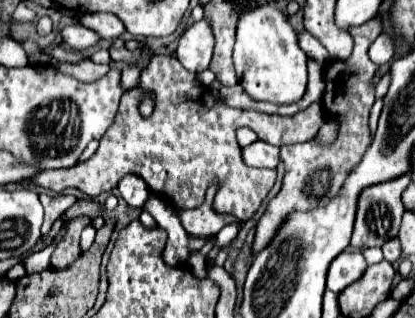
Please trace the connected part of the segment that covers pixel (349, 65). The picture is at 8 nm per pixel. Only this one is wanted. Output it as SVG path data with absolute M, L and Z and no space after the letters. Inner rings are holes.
M379 17L367 21L365 25L351 27L349 33L355 39L355 49L353 49L351 57L345 61L331 61L325 67L327 89L323 95L323 107L325 107L329 119L339 123L337 139L331 145L307 141L307 143L281 147L281 159L285 163L283 187L281 187L279 195L269 201L267 211L263 213L261 221L257 223L253 253L259 253L259 249L263 249L263 245L267 245L267 241L273 237L273 233L277 233L281 221L285 221L285 217L291 211L307 211L307 209L315 209L315 207L331 201L331 197L335 197L335 193L339 193L343 181L347 179L347 173L351 173L351 165L355 165L355 161L359 161L359 157L363 155L363 149L367 149L367 145L371 143L369 111L375 101L373 77L375 77L379 65L375 65L367 57L367 49L381 31L383 31L383 25L381 25Z

